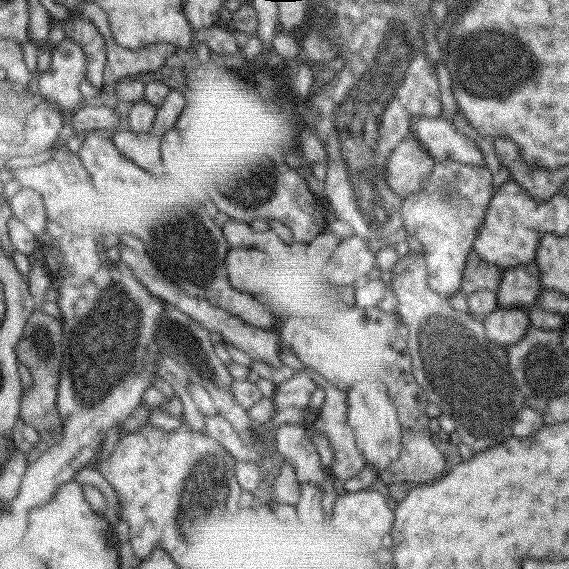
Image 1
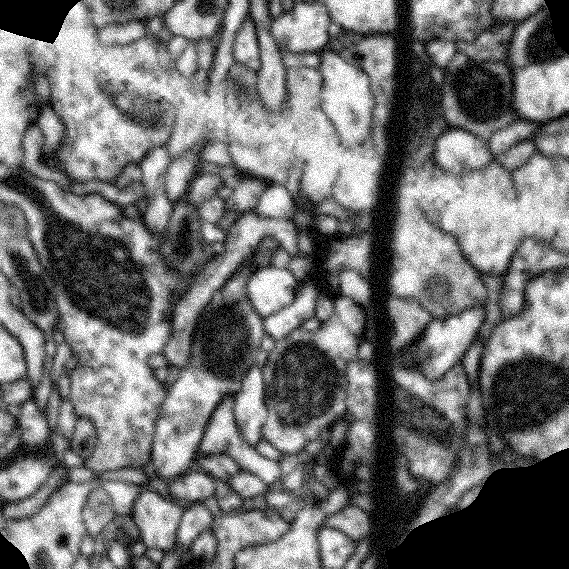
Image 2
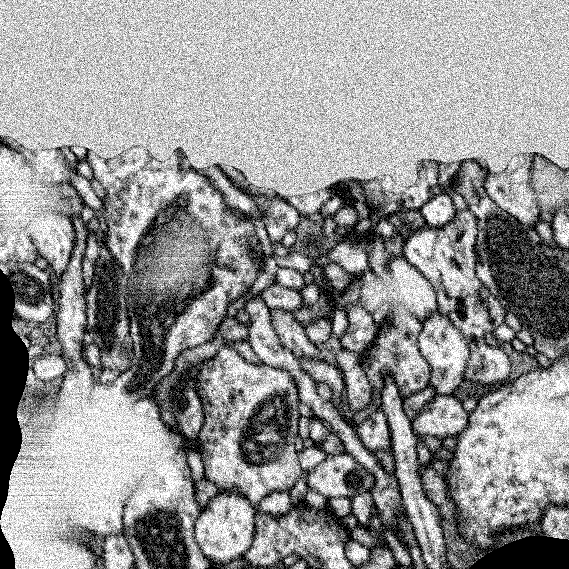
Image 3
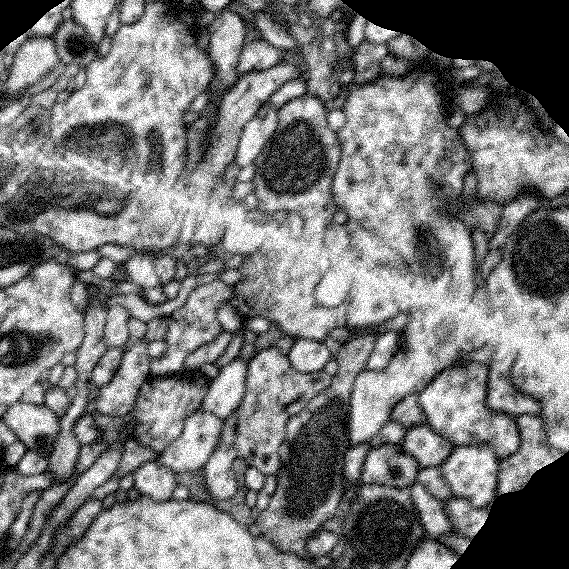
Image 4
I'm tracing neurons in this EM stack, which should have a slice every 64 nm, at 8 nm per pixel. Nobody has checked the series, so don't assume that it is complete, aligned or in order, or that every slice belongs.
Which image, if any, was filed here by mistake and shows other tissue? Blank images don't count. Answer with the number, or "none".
none

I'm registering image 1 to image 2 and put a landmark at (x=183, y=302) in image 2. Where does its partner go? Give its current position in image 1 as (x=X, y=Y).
(x=165, y=294)

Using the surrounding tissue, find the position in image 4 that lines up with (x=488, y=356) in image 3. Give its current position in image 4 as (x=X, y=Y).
(x=226, y=477)

